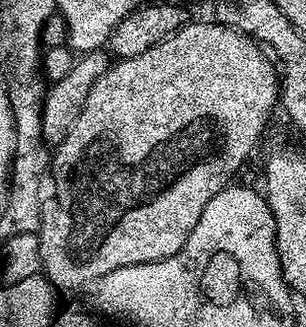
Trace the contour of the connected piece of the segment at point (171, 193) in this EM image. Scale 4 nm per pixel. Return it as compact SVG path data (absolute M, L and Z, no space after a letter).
M189 21L185 23L181 31L174 32L166 41L155 43L150 49L146 49L146 53L138 53L138 57L130 57L129 59L121 59L113 62L109 66L108 72L98 82L93 84L89 96L86 97L85 107L82 109L81 116L78 117L78 121L74 122L74 127L66 133L65 139L58 144L54 154L51 156L50 174L40 181L40 225L38 234L40 236L41 268L43 274L51 279L53 287L59 289L61 292L76 291L79 287L84 287L87 283L94 282L95 279L96 282L103 280L104 276L109 275L112 271L123 271L124 268L130 265L138 265L139 263L157 263L160 259L165 259L174 253L178 253L182 249L182 245L186 245L188 235L194 229L194 225L198 225L198 217L202 217L202 209L206 209L206 205L210 205L212 198L235 180L232 178L235 177L236 170L247 161L248 154L255 149L256 142L259 141L260 134L263 133L264 126L267 125L268 118L272 115L272 110L277 110L279 98L280 75L278 74L277 64L270 58L269 52L261 44L257 43L256 40L251 39L246 33L242 33L233 27L224 27L221 23L215 21L209 21L209 23Z

